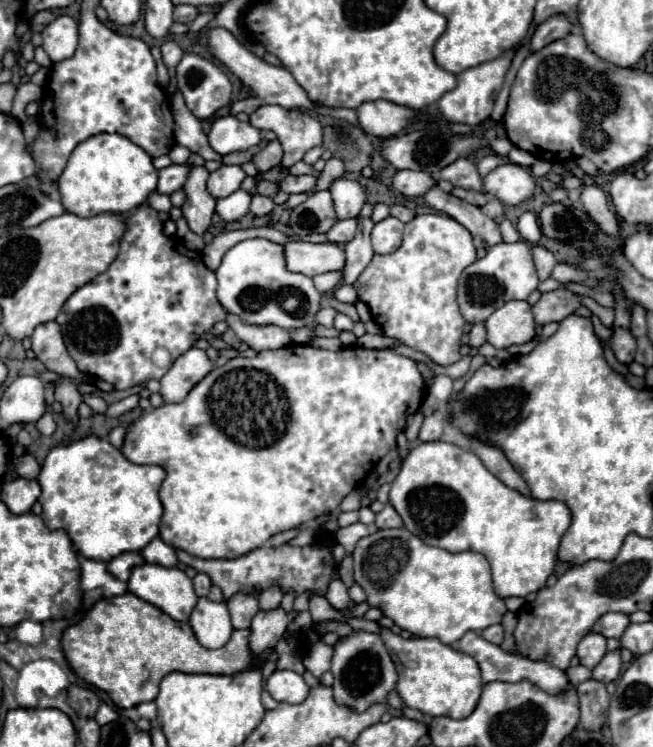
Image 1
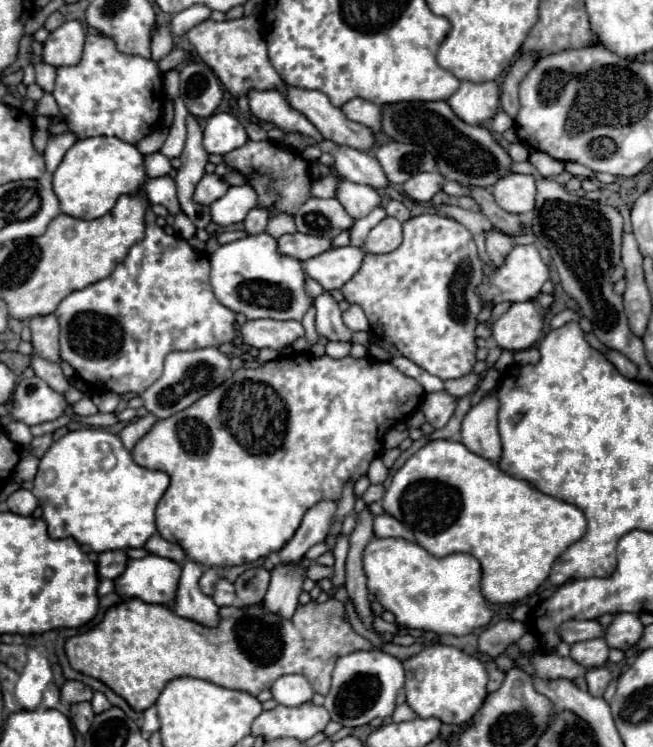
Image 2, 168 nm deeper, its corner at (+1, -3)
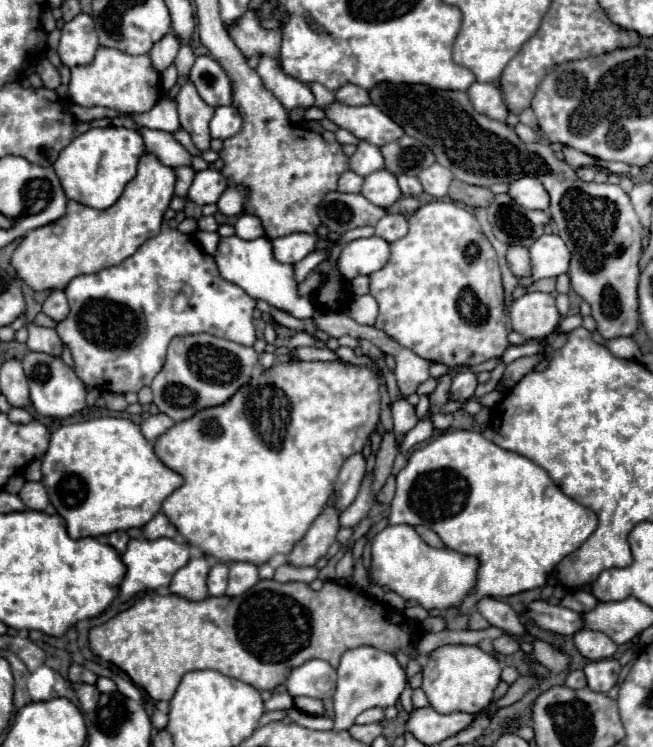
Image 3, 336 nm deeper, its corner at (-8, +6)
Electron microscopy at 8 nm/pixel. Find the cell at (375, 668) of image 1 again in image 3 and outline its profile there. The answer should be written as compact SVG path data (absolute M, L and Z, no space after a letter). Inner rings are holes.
M356 647L348 649L342 655L338 667L338 683L334 693L334 729L332 731L346 731L354 725L354 719L372 707L392 707L400 699L400 693L406 687L406 669L398 663L392 653L380 651L376 647Z

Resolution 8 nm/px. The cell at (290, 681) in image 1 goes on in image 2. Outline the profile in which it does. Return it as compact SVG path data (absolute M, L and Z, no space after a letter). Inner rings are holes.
M301 674L281 676L273 684L271 692L273 692L273 700L277 704L283 704L283 706L301 706L301 704L307 704L307 702L311 702L311 698L315 694L315 690L307 682L307 678L301 676Z

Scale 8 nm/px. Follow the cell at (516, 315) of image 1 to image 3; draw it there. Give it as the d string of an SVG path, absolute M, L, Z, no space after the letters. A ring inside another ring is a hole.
M526 293L510 307L512 329L526 339L544 339L560 323L554 297L548 293Z

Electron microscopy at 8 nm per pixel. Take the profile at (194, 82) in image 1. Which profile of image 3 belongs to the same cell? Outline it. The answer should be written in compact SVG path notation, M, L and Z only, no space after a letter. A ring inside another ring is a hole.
M198 57L192 67L190 81L194 83L198 95L210 107L220 107L220 105L232 103L232 87L230 87L228 75L216 59Z

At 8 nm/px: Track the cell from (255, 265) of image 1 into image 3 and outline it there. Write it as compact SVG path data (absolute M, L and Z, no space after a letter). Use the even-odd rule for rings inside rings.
M232 235L232 237L220 239L218 251L216 251L216 265L222 279L226 279L228 283L236 283L252 299L262 299L270 307L286 311L298 319L310 319L312 313L316 311L314 297L298 295L298 281L294 277L294 265L276 261L272 243L268 237L246 241L246 239L240 239L238 235Z

